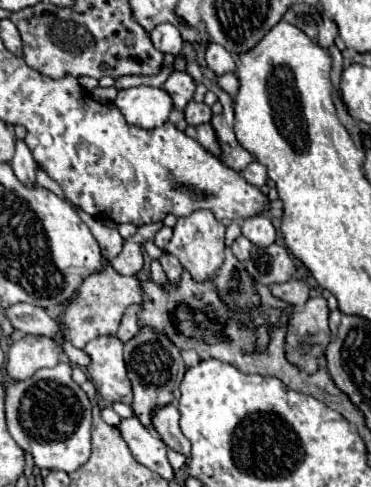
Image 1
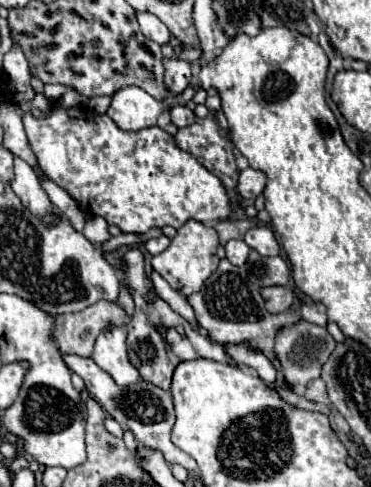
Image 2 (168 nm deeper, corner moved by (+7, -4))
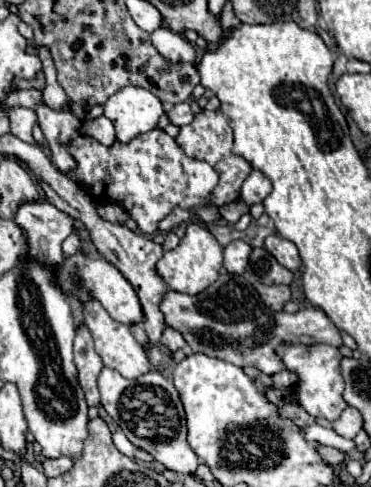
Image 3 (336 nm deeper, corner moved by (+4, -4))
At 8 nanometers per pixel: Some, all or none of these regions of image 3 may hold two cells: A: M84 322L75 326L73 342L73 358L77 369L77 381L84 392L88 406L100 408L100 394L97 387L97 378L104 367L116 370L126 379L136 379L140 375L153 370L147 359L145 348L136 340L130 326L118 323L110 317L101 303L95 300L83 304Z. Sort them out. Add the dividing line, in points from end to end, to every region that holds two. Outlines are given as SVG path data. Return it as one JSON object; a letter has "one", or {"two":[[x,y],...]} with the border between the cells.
{"A":{"two":[[84,321],[93,339],[95,352],[104,366]]}}

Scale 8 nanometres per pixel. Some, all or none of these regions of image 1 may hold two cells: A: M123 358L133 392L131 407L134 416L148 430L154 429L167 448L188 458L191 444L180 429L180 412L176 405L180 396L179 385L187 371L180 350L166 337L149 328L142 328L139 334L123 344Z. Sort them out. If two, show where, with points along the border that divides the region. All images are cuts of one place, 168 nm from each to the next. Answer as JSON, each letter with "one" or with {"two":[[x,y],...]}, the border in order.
{"A":{"two":[[175,403],[160,406],[153,413],[152,422],[154,428]]}}

